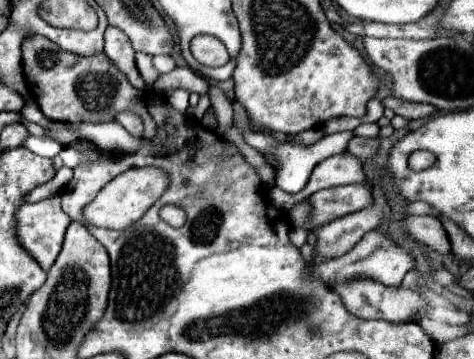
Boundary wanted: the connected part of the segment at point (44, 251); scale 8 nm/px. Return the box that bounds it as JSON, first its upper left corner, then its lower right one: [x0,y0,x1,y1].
[16,196,70,270]

